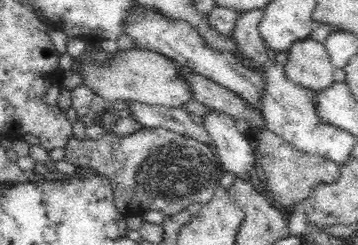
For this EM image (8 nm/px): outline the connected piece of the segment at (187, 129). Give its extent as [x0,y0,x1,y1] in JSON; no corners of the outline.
[119,101,212,146]

